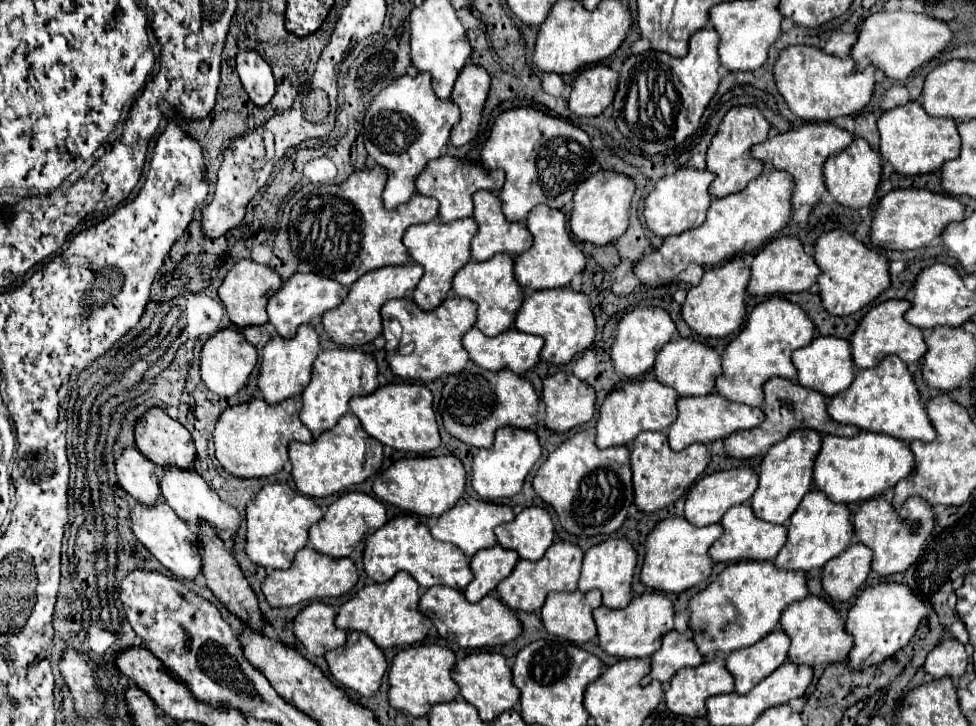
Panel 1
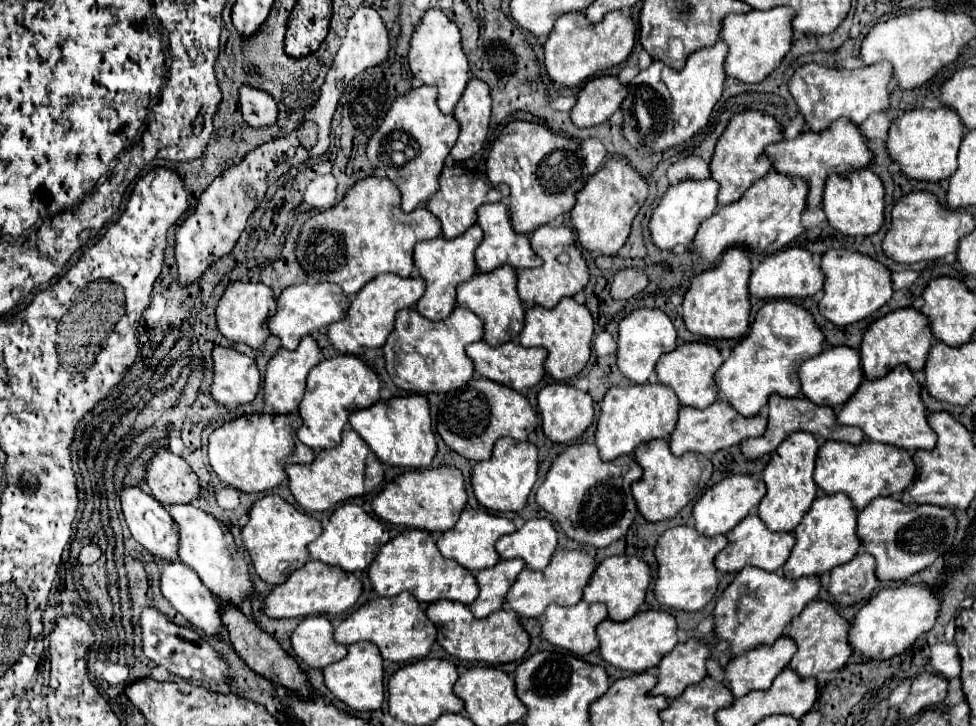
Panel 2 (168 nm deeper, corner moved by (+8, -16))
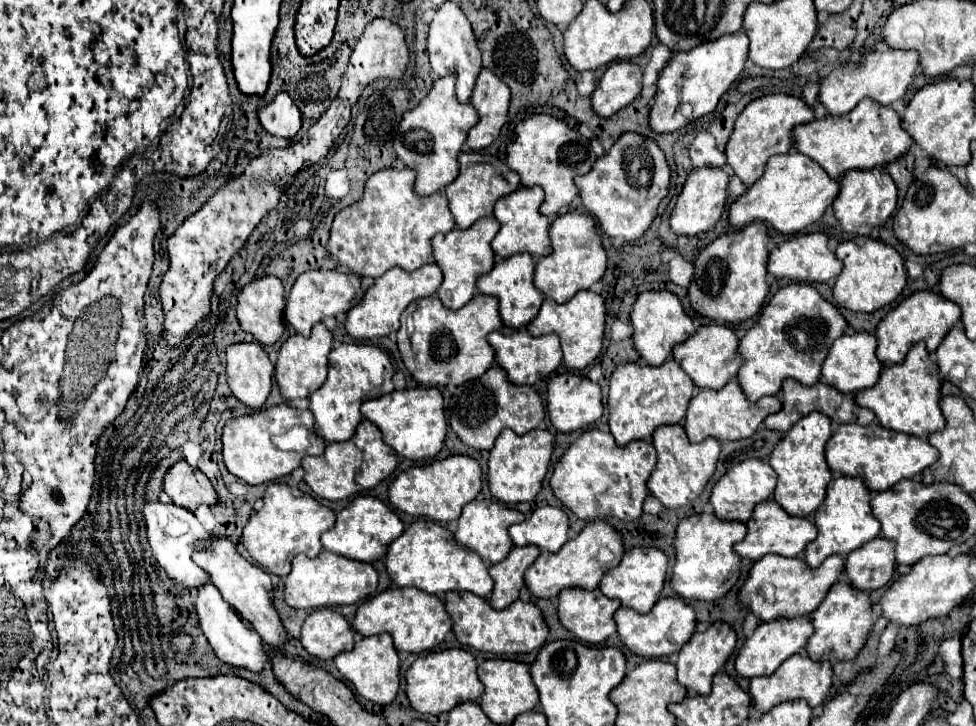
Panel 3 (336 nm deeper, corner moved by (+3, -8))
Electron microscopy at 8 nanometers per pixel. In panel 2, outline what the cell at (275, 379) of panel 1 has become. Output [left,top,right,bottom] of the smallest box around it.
[264,336,322,414]

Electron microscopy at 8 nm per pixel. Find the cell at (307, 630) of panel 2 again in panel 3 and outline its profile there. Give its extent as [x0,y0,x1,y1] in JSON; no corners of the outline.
[301,608,355,660]

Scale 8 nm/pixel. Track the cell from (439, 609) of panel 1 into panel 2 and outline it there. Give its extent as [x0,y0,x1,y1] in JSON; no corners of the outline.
[426,600,530,664]

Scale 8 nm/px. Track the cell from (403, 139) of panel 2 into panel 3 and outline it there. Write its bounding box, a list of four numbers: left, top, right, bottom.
[395,76,479,196]

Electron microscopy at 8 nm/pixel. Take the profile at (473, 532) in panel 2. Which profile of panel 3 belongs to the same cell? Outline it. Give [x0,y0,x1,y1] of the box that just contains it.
[455,498,523,564]

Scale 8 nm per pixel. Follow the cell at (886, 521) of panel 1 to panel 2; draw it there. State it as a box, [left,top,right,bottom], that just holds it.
[858,498,956,582]

